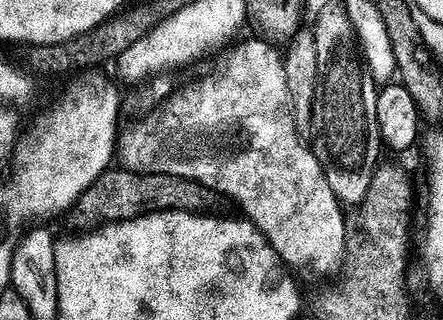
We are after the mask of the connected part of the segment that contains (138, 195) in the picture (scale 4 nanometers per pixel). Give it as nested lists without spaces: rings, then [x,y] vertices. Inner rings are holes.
[[[123,167],[113,168],[104,173],[80,198],[70,210],[72,225],[82,231],[93,227],[104,227],[109,223],[132,221],[141,216],[142,211],[171,211],[174,213],[203,214],[208,200],[213,200],[212,190],[202,183],[191,181],[184,176],[164,174],[138,174]]]

